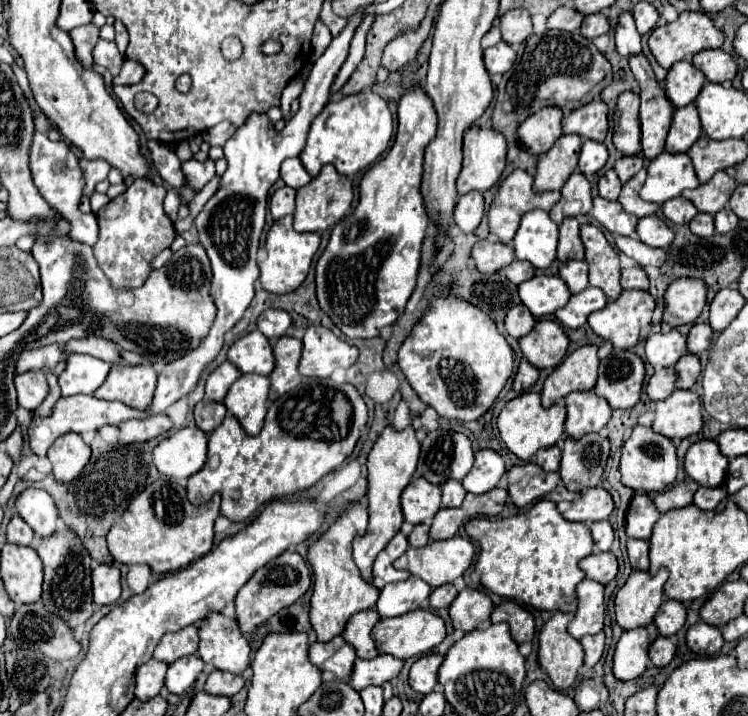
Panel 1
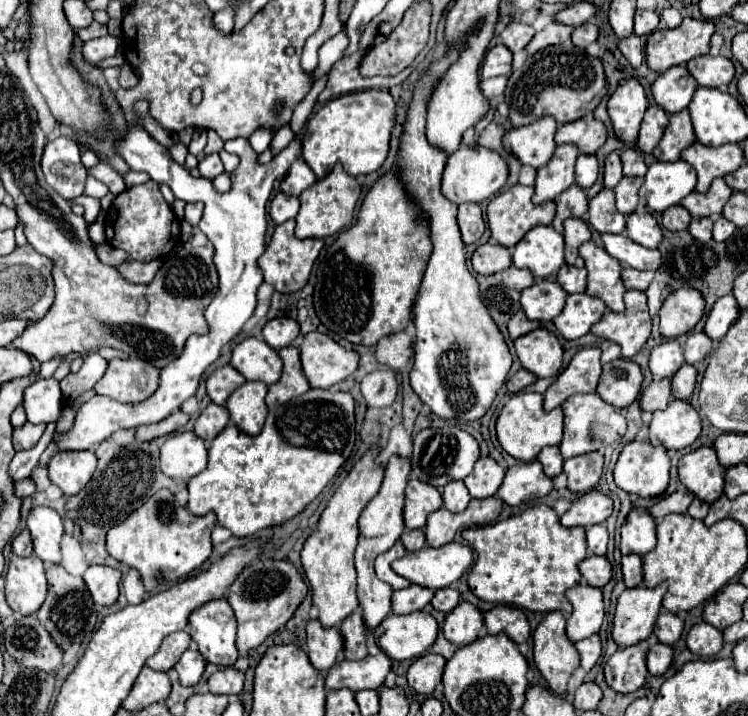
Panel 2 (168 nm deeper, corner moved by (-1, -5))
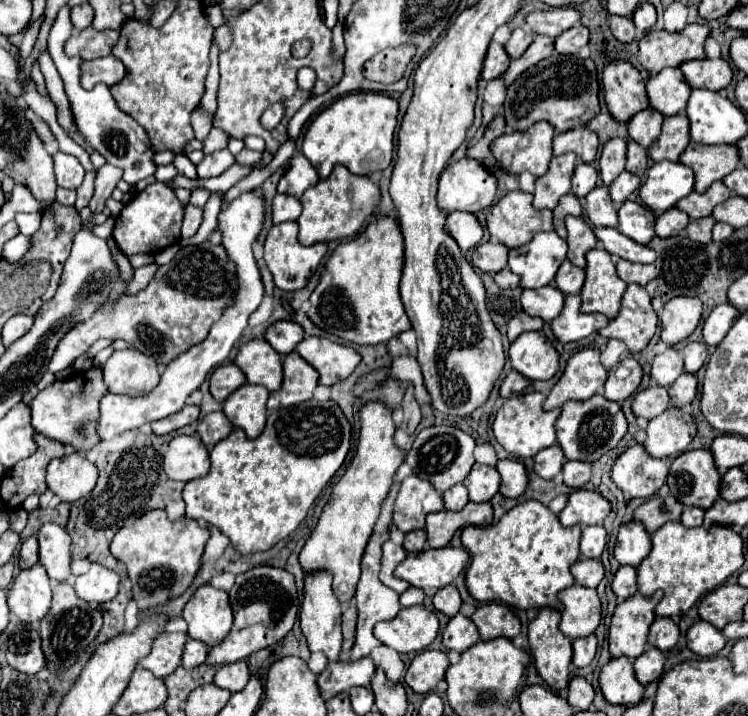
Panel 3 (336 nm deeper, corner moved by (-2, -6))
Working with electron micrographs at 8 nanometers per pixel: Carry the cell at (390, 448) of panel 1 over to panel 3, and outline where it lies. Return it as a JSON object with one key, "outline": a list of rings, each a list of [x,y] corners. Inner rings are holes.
{"outline":[[[373,534],[369,538],[369,544],[365,548],[363,560],[361,560],[361,578],[357,582],[357,592],[355,592],[355,600],[357,600],[357,610],[359,610],[359,620],[357,620],[357,634],[355,634],[355,644],[349,652],[349,660],[359,660],[371,654],[373,648],[381,646],[381,642],[373,636],[373,626],[381,620],[391,620],[399,614],[401,604],[399,604],[399,594],[393,592],[391,588],[387,588],[385,584],[381,584],[379,580],[379,568],[381,568],[381,544],[387,540],[387,534]]]}

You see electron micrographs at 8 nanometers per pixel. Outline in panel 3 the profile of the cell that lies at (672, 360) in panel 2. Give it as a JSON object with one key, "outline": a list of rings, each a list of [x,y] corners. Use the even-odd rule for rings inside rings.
{"outline":[[[667,348],[663,354],[655,356],[653,366],[651,366],[651,378],[659,386],[669,386],[673,384],[681,374],[683,374],[683,358],[675,348]]]}

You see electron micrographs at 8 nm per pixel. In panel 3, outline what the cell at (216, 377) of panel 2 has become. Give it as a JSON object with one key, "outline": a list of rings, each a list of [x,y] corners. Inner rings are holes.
{"outline":[[[221,364],[211,374],[209,382],[211,382],[211,394],[213,394],[213,398],[219,400],[219,402],[223,402],[231,392],[235,392],[247,380],[245,380],[245,374],[239,370],[239,366],[235,366],[235,364]]]}

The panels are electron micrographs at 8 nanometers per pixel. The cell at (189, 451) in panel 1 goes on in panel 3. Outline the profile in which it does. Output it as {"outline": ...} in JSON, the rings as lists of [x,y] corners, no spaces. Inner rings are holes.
{"outline":[[[175,436],[165,452],[163,468],[171,480],[203,478],[211,468],[209,452],[199,436]]]}

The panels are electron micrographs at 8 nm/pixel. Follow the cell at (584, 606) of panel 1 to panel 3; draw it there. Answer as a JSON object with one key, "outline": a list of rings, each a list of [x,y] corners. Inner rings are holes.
{"outline":[[[573,584],[571,588],[559,592],[559,600],[565,606],[559,628],[567,638],[575,640],[595,632],[601,622],[601,602],[595,590]]]}

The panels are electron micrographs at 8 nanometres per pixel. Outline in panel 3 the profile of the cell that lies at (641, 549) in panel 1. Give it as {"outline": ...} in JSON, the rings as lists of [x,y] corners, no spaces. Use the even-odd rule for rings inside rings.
{"outline":[[[621,566],[615,572],[615,578],[611,582],[611,590],[617,596],[619,602],[631,598],[633,594],[637,594],[637,582],[635,582],[635,568],[633,566]]]}

